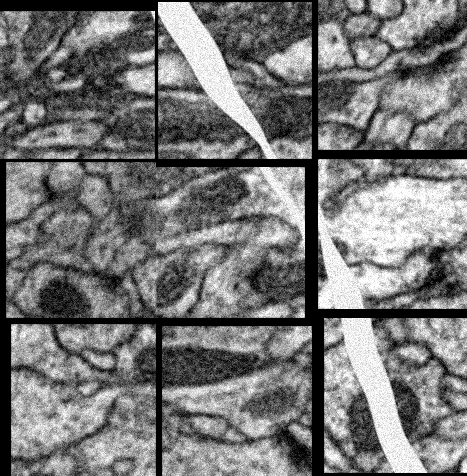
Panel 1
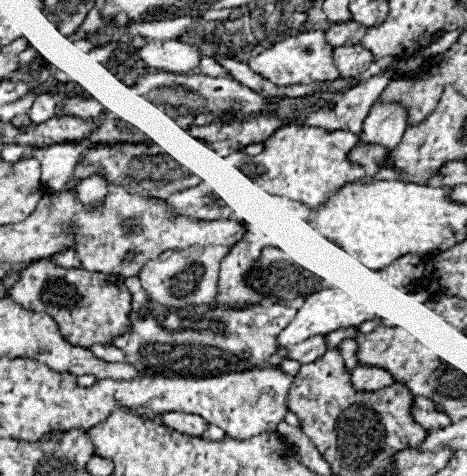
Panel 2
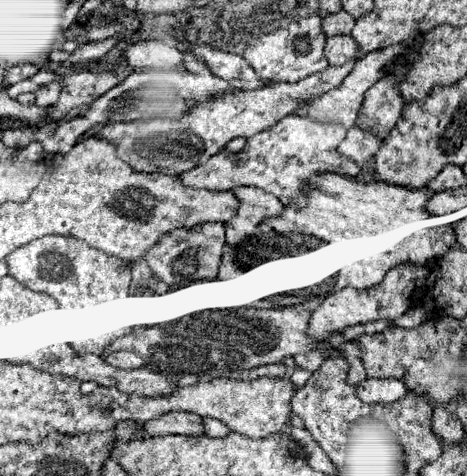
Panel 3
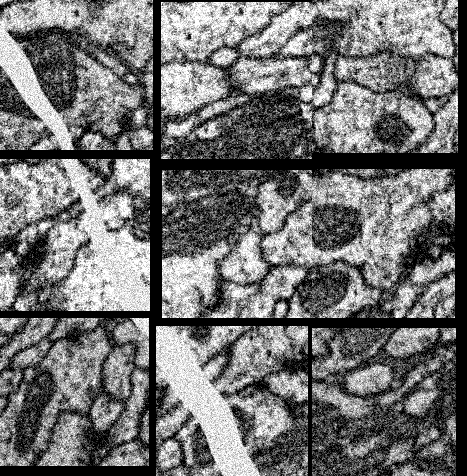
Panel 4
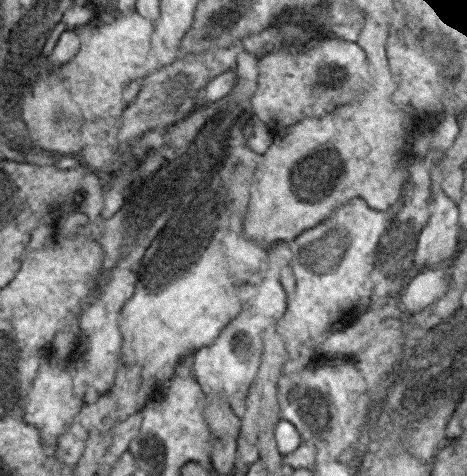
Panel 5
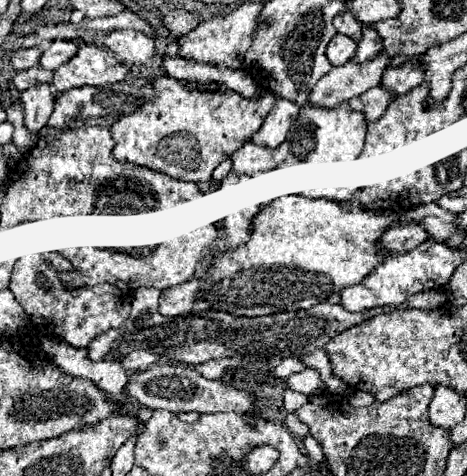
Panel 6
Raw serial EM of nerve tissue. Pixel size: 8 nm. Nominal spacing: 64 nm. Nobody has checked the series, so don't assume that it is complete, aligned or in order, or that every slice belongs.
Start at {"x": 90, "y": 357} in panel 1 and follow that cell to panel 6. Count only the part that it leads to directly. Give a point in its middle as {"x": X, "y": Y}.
{"x": 141, "y": 360}

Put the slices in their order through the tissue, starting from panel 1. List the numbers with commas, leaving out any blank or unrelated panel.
1, 2, 3, 4, 5, 6

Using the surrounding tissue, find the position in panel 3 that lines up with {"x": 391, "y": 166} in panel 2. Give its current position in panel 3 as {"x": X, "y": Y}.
{"x": 383, "y": 166}

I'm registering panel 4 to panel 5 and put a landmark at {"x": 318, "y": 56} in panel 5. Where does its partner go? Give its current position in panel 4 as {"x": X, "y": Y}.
{"x": 395, "y": 107}

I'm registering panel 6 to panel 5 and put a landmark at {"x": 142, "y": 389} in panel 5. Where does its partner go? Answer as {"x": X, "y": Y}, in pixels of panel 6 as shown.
{"x": 409, "y": 215}

